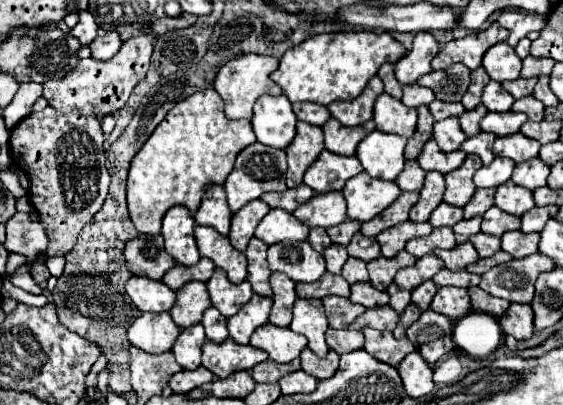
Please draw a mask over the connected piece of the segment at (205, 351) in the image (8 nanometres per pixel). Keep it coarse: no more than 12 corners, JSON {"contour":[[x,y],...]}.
{"contour":[[206,340],[202,366],[218,378],[252,370],[266,358],[250,344]]}

